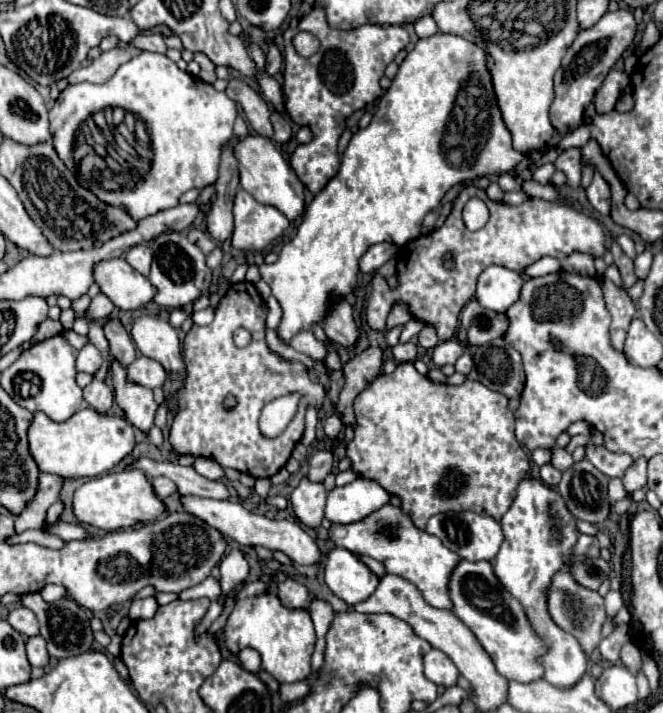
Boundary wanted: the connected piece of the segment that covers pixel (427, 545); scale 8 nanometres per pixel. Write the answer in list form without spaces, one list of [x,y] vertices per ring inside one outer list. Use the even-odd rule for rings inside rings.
[[[385,504],[375,514],[369,514],[367,518],[353,522],[353,524],[331,524],[329,528],[329,540],[335,546],[343,546],[347,550],[359,552],[363,556],[371,556],[385,564],[387,574],[399,576],[411,584],[417,586],[417,590],[423,594],[425,602],[433,608],[451,608],[451,600],[447,594],[447,582],[455,568],[455,564],[461,560],[455,552],[443,546],[443,542],[425,530],[415,528],[409,516],[401,512],[401,508]]]

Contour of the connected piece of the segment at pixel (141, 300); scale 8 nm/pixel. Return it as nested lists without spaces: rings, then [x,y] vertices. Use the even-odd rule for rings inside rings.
[[[125,258],[97,262],[93,278],[101,292],[121,310],[137,310],[155,296],[151,282],[133,270]]]

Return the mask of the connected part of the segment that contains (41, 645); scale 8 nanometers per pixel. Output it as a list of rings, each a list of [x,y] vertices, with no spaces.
[[[31,636],[27,638],[27,658],[31,666],[47,666],[49,664],[49,654],[45,648],[45,642],[41,636]]]

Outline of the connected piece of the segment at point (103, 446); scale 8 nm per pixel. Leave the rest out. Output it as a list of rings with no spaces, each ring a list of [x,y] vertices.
[[[93,408],[75,412],[67,422],[53,422],[43,412],[35,412],[27,430],[29,450],[41,472],[63,478],[95,478],[121,462],[135,446],[133,428],[123,416],[97,414]]]

